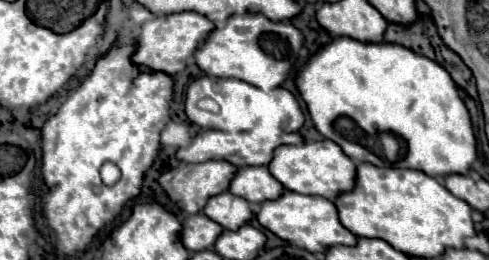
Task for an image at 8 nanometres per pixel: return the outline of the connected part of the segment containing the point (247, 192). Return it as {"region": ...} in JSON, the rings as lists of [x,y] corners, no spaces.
{"region":[[[244,166],[232,180],[230,192],[252,204],[262,204],[264,200],[280,198],[284,186],[270,174],[268,166]]]}

